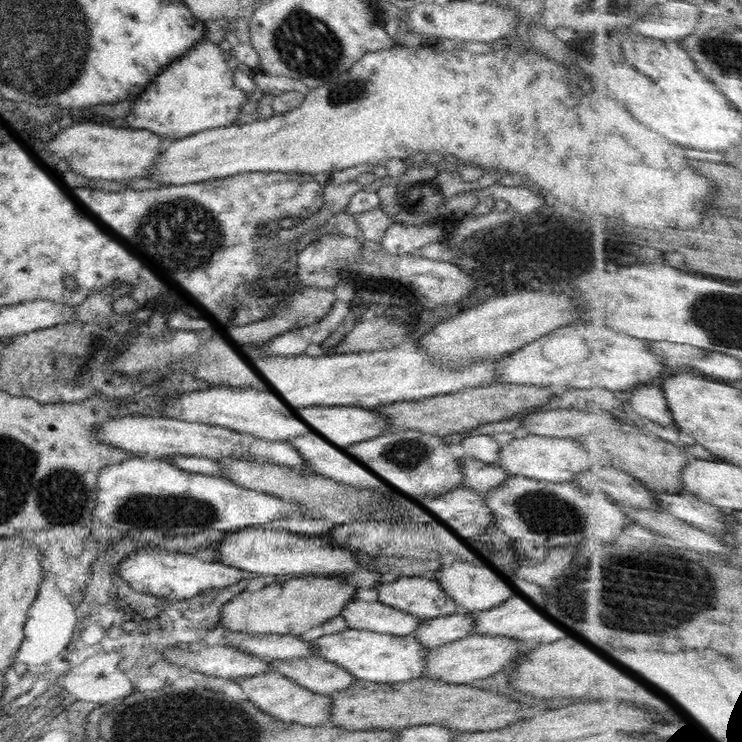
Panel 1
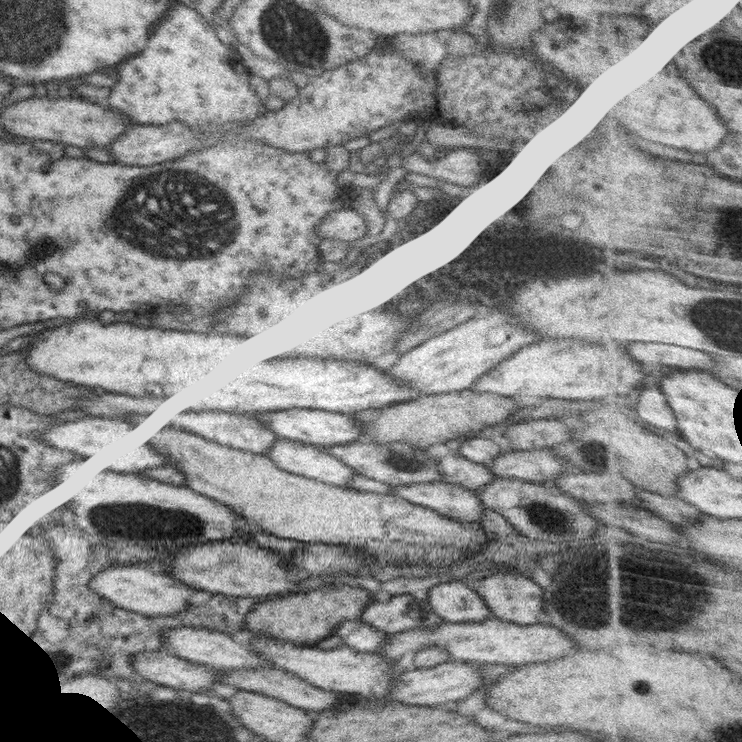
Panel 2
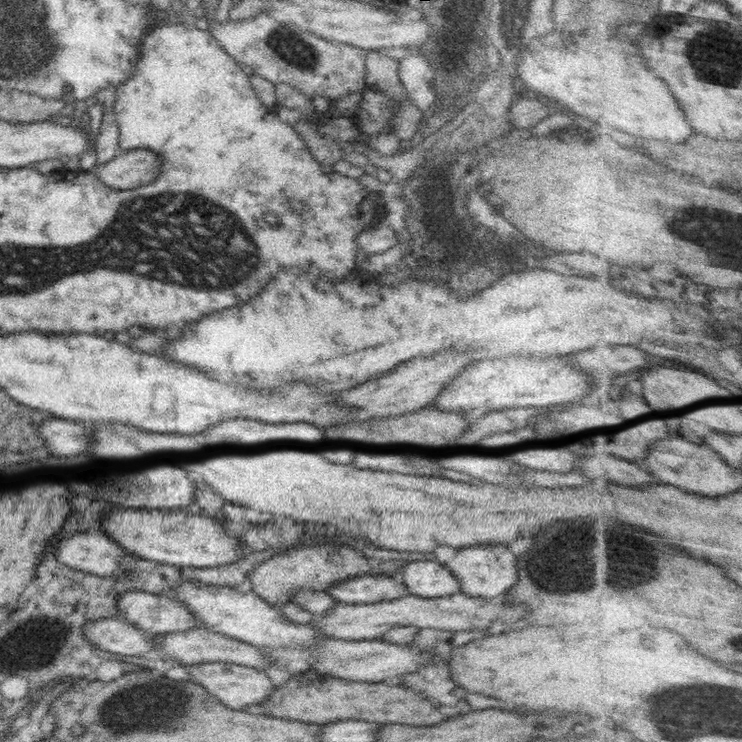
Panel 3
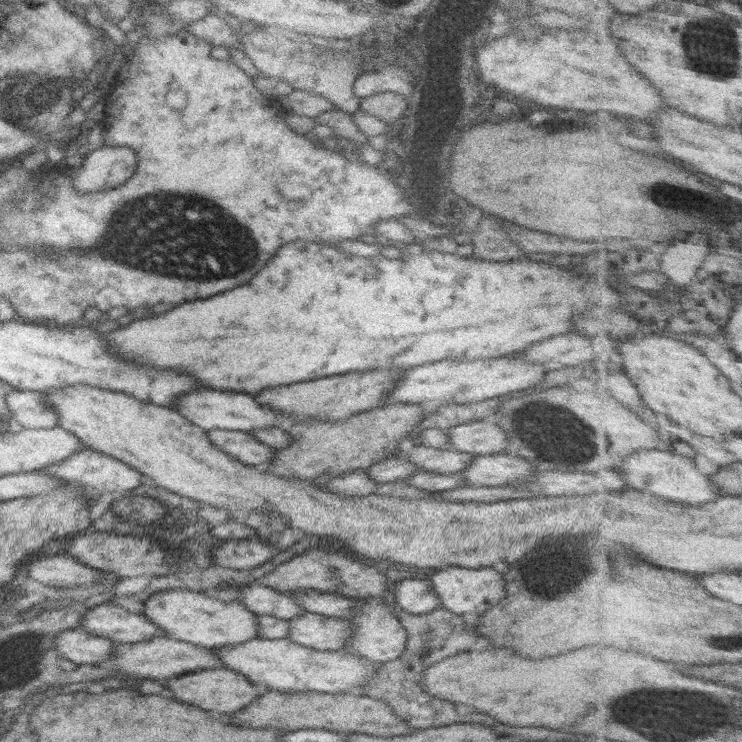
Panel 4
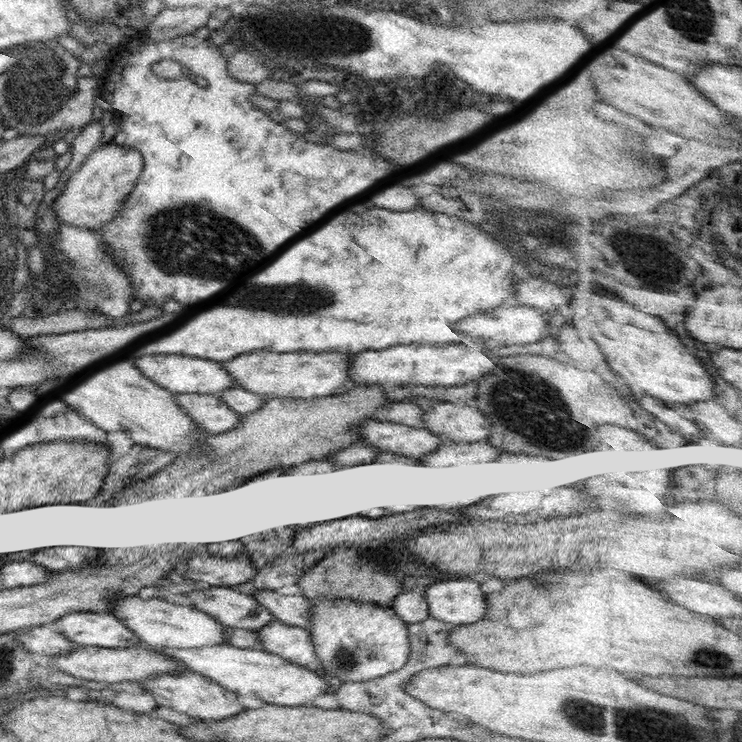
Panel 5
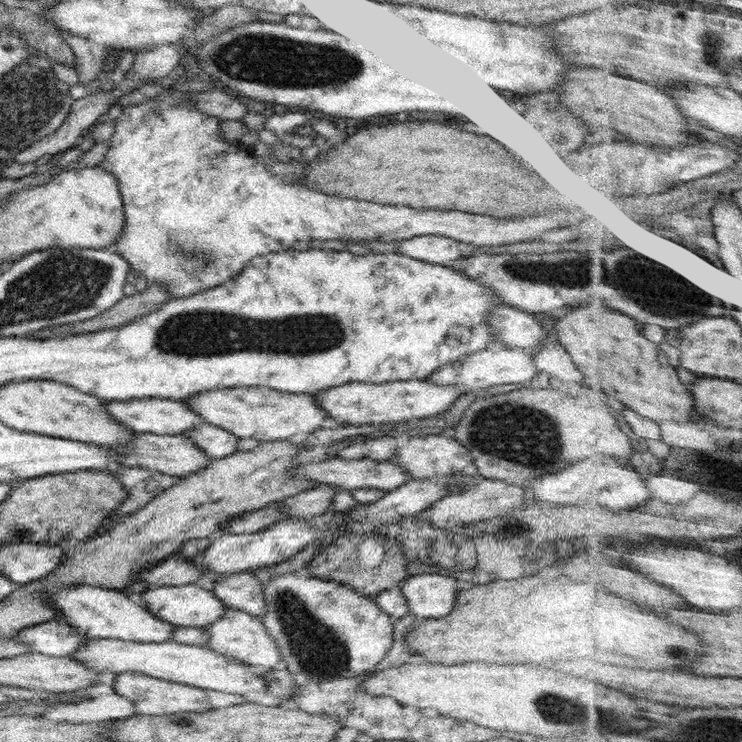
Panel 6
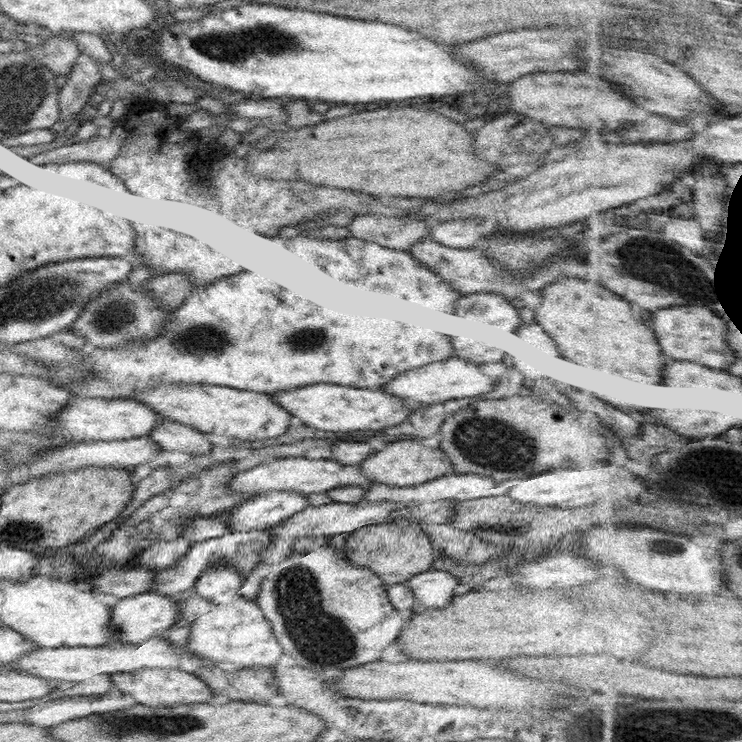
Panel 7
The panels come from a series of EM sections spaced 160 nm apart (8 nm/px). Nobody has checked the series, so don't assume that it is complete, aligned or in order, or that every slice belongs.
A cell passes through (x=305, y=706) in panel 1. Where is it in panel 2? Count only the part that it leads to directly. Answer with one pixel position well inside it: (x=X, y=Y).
(x=276, y=721)

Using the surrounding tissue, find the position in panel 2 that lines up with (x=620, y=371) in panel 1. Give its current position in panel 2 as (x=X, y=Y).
(x=632, y=377)

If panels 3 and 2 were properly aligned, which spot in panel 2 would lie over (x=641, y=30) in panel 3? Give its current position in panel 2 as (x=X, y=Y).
(x=631, y=10)

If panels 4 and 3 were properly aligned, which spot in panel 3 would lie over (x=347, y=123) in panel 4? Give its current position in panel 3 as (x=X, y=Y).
(x=348, y=130)

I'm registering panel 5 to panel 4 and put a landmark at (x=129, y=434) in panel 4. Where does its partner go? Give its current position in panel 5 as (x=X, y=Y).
(x=125, y=401)

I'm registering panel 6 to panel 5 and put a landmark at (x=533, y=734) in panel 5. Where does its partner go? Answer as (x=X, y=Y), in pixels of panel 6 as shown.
(x=519, y=731)

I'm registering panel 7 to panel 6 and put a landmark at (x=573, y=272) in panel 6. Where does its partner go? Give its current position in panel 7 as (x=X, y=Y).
(x=569, y=262)

